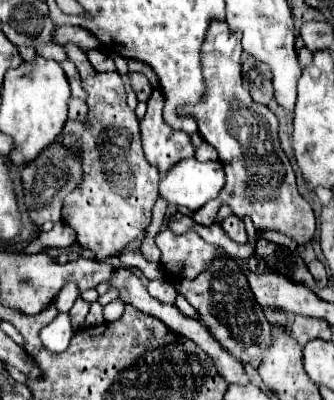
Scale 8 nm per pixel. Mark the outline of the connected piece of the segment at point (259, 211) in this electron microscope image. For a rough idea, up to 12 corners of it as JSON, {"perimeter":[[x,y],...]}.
{"perimeter":[[212,21],[208,89],[188,111],[218,151],[218,195],[258,231],[306,245],[278,119],[242,87],[240,33]]}

